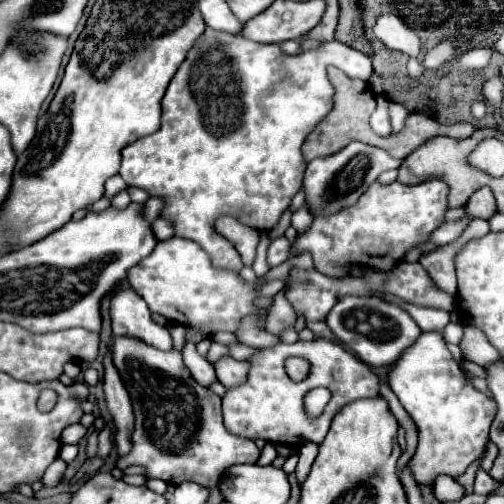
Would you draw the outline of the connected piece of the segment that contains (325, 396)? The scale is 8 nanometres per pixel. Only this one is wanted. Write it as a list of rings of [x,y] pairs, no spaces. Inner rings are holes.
[[[313,389],[308,392],[304,398],[304,405],[306,412],[311,416],[319,416],[329,399],[331,393],[328,389]]]

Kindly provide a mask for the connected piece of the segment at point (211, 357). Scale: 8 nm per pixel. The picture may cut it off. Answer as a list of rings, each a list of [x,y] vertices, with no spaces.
[[[211,342],[211,346],[207,355],[207,360],[210,363],[215,363],[221,357],[230,355],[228,348],[217,342]]]

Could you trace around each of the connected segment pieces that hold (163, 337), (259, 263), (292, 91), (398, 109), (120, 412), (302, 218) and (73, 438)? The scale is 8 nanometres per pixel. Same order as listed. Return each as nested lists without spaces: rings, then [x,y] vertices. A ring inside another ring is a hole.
[[[120,287],[114,291],[110,317],[114,337],[134,337],[162,351],[172,349],[170,331],[150,317],[150,309],[132,287]]]
[[[260,233],[260,245],[258,245],[258,255],[256,255],[256,259],[254,259],[254,263],[252,263],[252,269],[254,269],[254,273],[258,275],[258,277],[262,277],[262,275],[266,275],[268,273],[268,263],[266,263],[266,249],[268,249],[268,243],[270,243],[270,239],[268,239],[268,233]]]
[[[208,27],[204,31],[204,35],[200,37],[200,41],[188,51],[186,61],[180,65],[180,69],[172,77],[172,81],[170,81],[164,97],[162,97],[162,125],[160,125],[160,129],[152,135],[146,135],[146,137],[134,141],[132,145],[128,145],[122,151],[120,177],[126,181],[126,185],[144,189],[150,197],[160,197],[164,201],[164,209],[162,209],[160,215],[166,217],[172,223],[174,235],[198,243],[210,255],[212,265],[218,267],[218,269],[228,269],[228,271],[240,271],[242,269],[242,261],[240,261],[238,251],[214,227],[218,217],[228,215],[228,217],[234,217],[242,225],[248,225],[252,229],[270,231],[272,225],[278,225],[282,213],[290,207],[292,197],[302,187],[302,171],[306,169],[306,161],[302,159],[300,147],[302,147],[306,135],[316,127],[316,123],[320,123],[320,119],[330,113],[332,95],[334,95],[334,89],[330,87],[330,81],[326,77],[326,67],[330,65],[330,61],[312,61],[312,53],[314,51],[306,51],[306,53],[298,53],[298,55],[286,55],[286,53],[280,51],[278,45],[262,45],[262,43],[256,43],[256,41],[250,41],[250,39],[242,39],[240,35],[230,35],[230,33],[214,31],[214,29]],[[236,79],[238,79],[238,127],[236,127]]]
[[[392,103],[392,105],[390,105],[390,119],[392,119],[392,129],[394,129],[394,133],[398,133],[398,131],[402,129],[406,115],[410,115],[410,113],[406,111],[404,105],[398,105],[398,103]]]
[[[106,355],[104,359],[104,395],[106,395],[106,407],[112,415],[116,433],[114,433],[114,447],[118,451],[118,457],[124,457],[130,453],[130,437],[134,431],[134,413],[132,413],[132,403],[128,397],[128,391],[122,387],[122,379],[112,363],[112,357]]]
[[[306,205],[300,207],[294,215],[292,215],[292,227],[298,231],[298,233],[306,233],[312,225],[312,219],[310,219],[310,213],[306,211]]]
[[[82,423],[68,425],[66,431],[62,431],[62,443],[74,443],[74,445],[76,445],[86,433],[88,433],[88,429],[86,429]]]

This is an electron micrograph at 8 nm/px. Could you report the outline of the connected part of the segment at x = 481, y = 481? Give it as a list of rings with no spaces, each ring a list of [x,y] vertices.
[[[478,469],[478,473],[476,473],[476,483],[474,483],[474,493],[490,495],[490,493],[494,493],[498,487],[500,487],[498,481],[494,481],[486,471]]]

